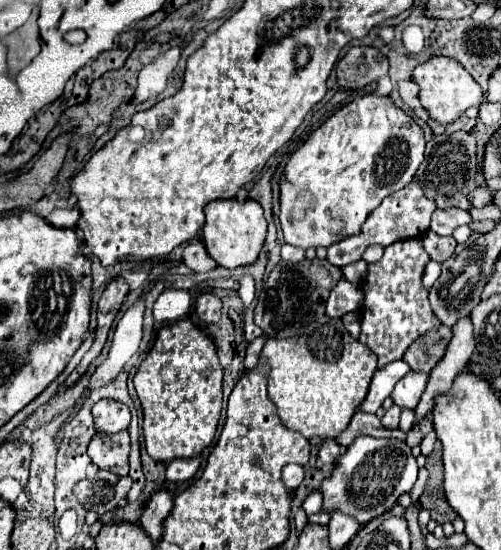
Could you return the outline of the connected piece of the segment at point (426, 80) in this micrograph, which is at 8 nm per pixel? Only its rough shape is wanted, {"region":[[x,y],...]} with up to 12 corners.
{"region":[[450,57],[414,69],[418,97],[440,125],[482,103],[482,87]]}

